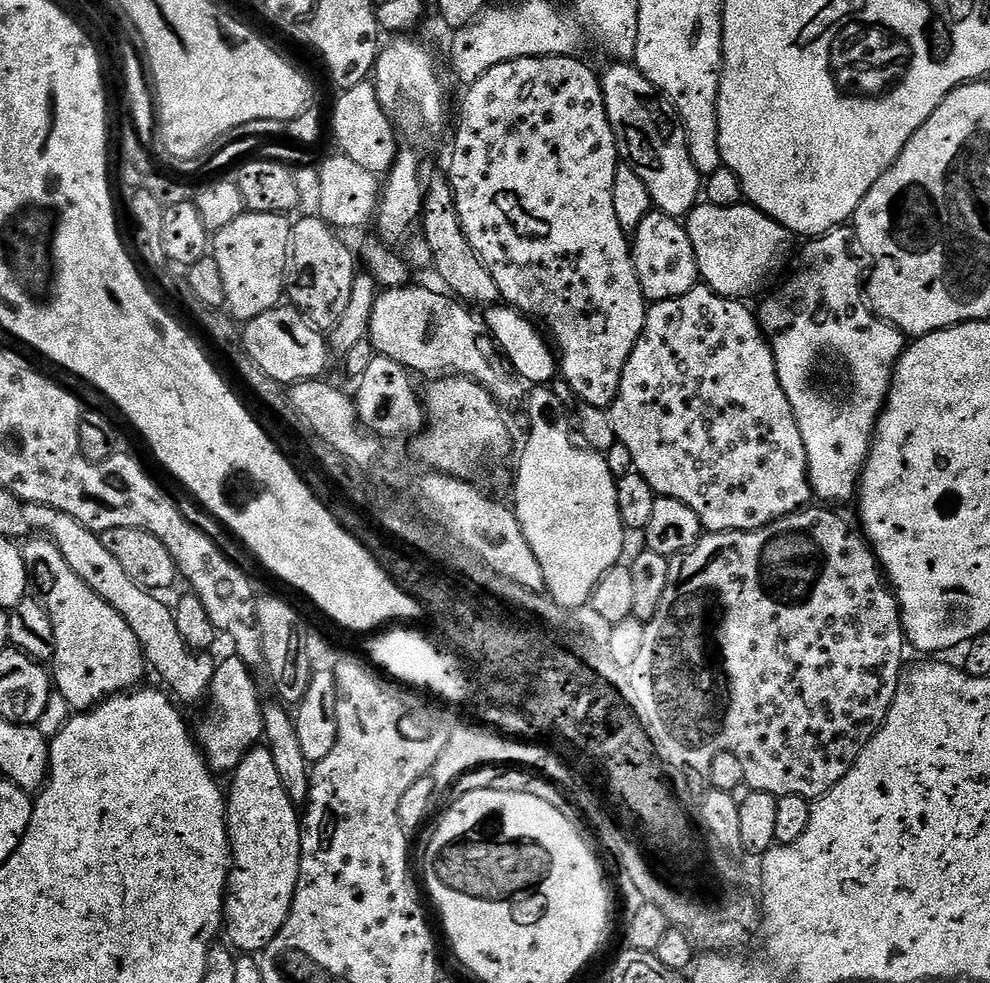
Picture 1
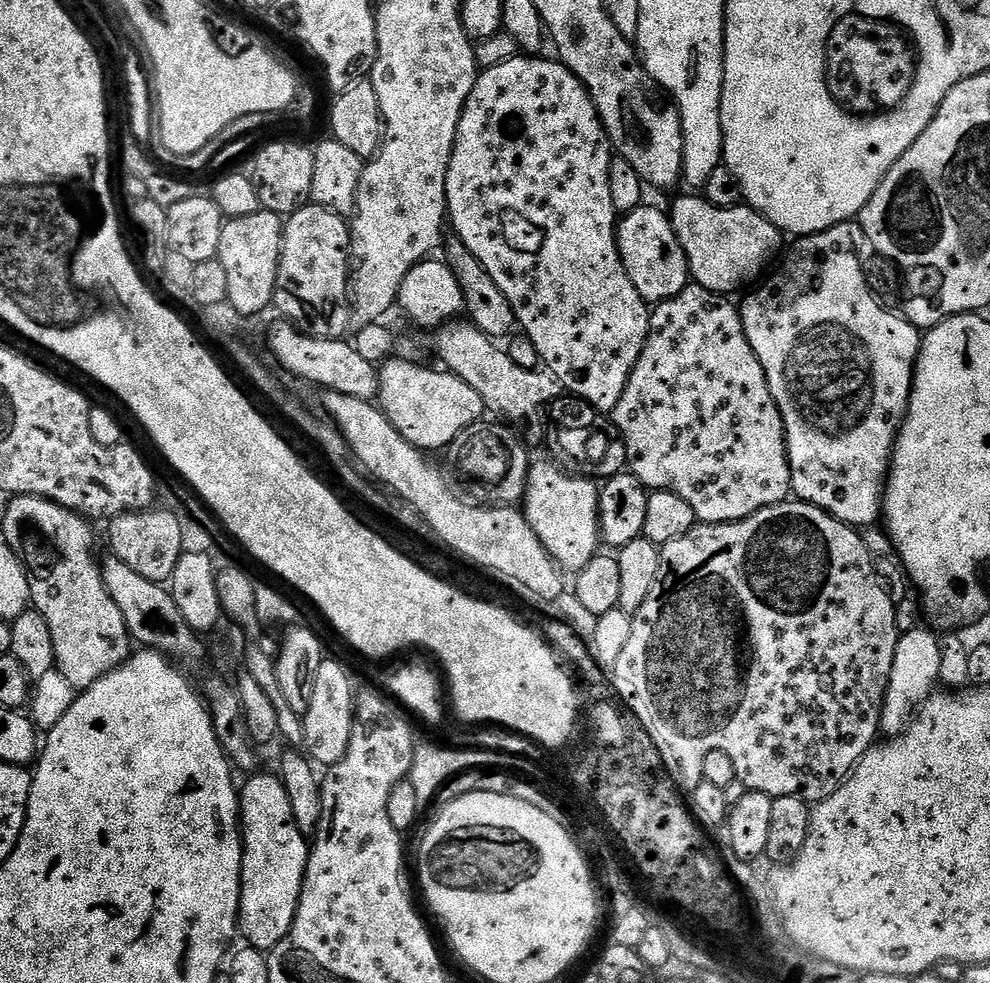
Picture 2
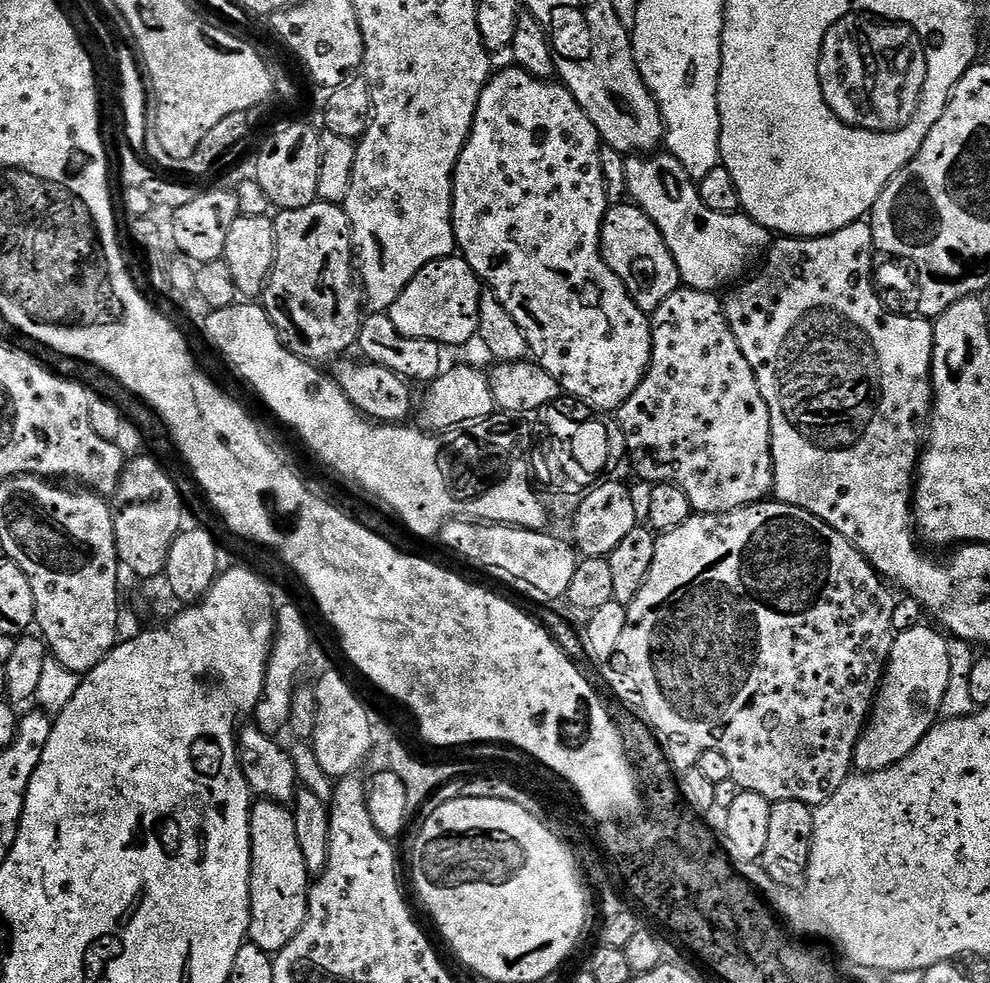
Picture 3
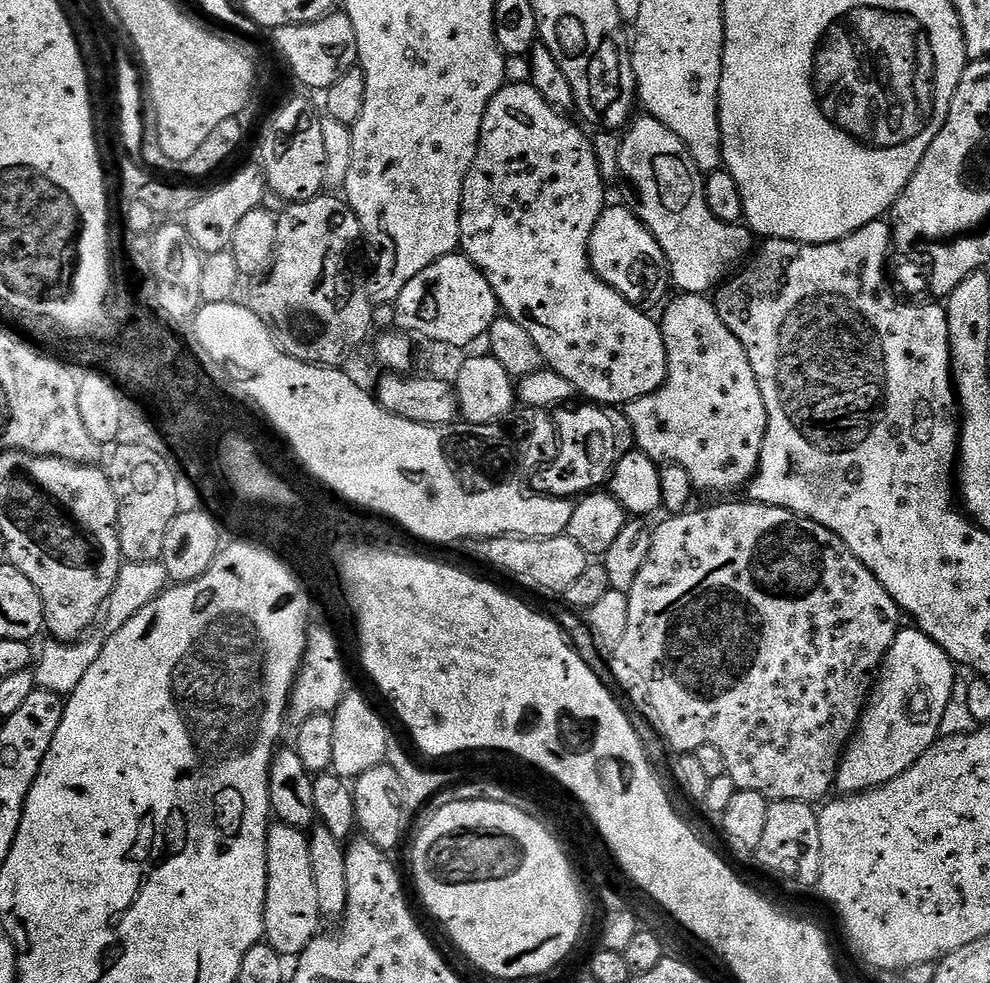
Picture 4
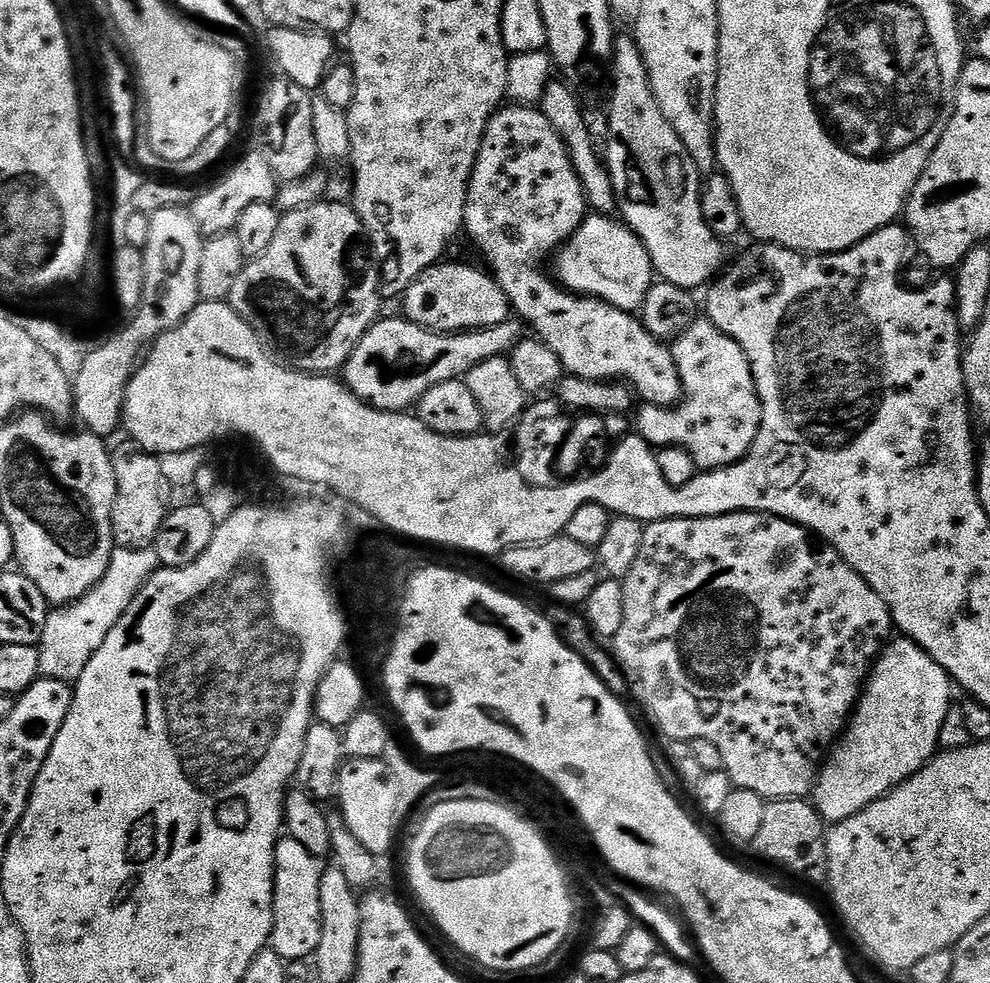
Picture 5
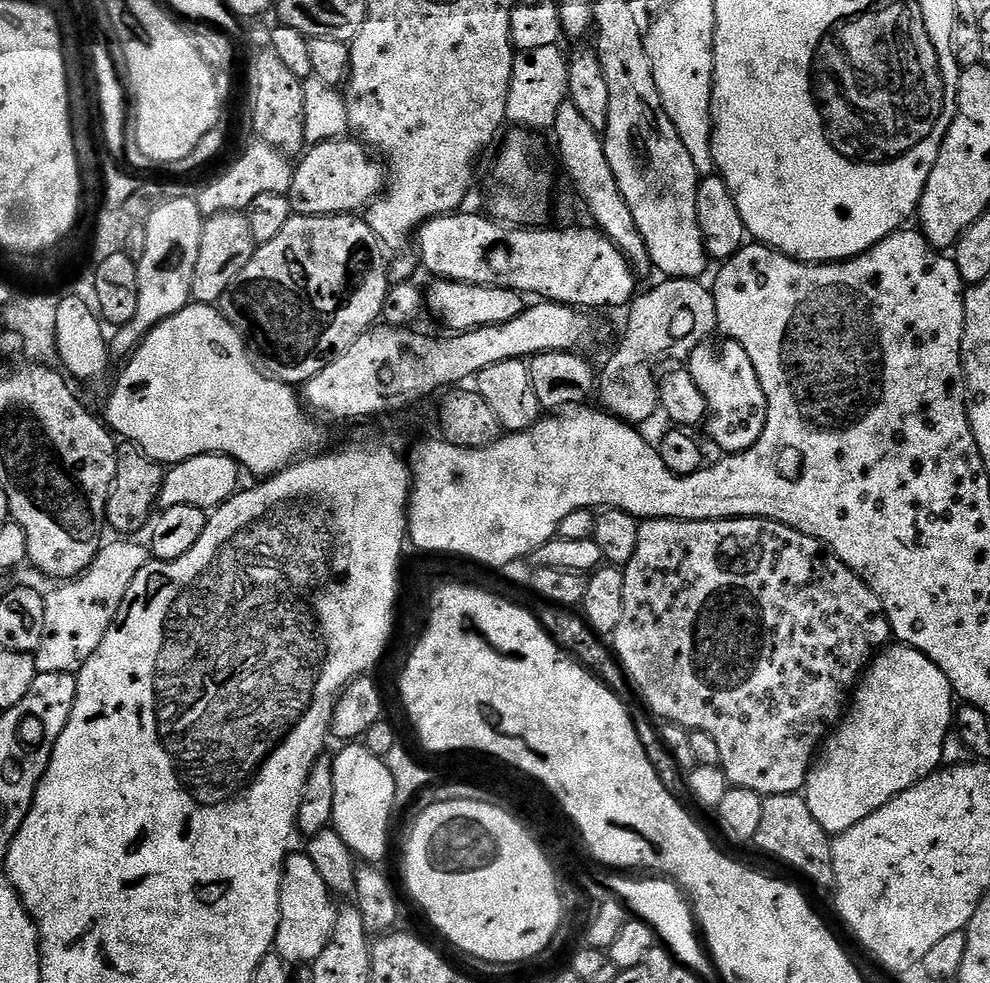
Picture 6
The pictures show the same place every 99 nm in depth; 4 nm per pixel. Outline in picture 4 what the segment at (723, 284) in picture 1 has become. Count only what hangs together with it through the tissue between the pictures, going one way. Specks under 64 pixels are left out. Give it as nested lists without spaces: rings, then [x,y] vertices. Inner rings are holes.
[[[640,114],[629,123],[620,141],[620,176],[628,183],[632,212],[651,230],[656,241],[662,246],[668,259],[671,283],[675,287],[677,284],[681,293],[711,293],[719,289],[749,259],[753,251],[752,229],[740,224],[727,224],[714,218],[710,206],[706,206],[704,176],[698,170],[690,150],[682,142],[682,138],[678,138],[674,130],[662,126],[662,122],[647,114]]]

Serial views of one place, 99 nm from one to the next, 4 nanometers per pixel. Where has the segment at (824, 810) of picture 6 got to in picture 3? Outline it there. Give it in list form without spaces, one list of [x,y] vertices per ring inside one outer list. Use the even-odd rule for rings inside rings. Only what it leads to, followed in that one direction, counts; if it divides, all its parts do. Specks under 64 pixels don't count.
[[[920,624],[895,633],[872,715],[852,759],[857,773],[886,770],[902,762],[941,719],[940,707],[948,696],[948,683],[952,680],[952,652],[948,649],[949,637],[932,628]]]

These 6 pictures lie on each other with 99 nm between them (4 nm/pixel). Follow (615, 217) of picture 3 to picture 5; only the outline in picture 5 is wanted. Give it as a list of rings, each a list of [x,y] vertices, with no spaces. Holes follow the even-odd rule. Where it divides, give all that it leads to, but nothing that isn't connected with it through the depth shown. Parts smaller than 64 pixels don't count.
[[[589,214],[585,216],[582,226],[579,230],[575,232],[566,243],[564,243],[563,248],[559,252],[555,253],[554,261],[556,260],[556,272],[555,275],[558,277],[559,283],[563,287],[567,288],[568,291],[577,293],[581,296],[593,296],[596,300],[604,300],[610,306],[615,308],[621,308],[623,312],[630,312],[633,314],[639,313],[646,302],[647,294],[651,290],[654,281],[657,279],[656,270],[652,267],[652,259],[650,254],[646,250],[646,246],[641,240],[636,237],[635,232],[624,223],[623,219],[615,218],[608,214]]]

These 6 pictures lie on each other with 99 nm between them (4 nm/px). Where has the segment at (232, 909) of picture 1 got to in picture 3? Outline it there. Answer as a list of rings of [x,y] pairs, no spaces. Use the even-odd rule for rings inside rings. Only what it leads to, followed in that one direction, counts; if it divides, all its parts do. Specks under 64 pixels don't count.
[[[257,799],[253,803],[252,813],[250,814],[250,842],[252,843],[252,869],[250,870],[250,910],[252,911],[252,917],[250,918],[250,926],[248,927],[248,940],[253,944],[257,944],[262,950],[275,954],[281,952],[295,938],[298,930],[302,930],[302,926],[306,922],[306,918],[308,917],[310,873],[306,866],[306,858],[302,858],[302,849],[298,846],[298,834],[294,831],[294,818],[291,811],[285,805],[275,804],[273,800],[262,799]]]

